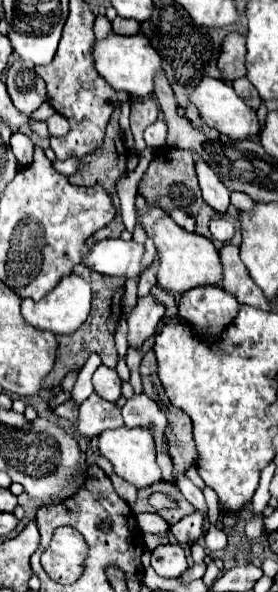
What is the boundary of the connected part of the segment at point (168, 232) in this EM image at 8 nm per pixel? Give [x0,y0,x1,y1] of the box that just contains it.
[138,206,224,294]

